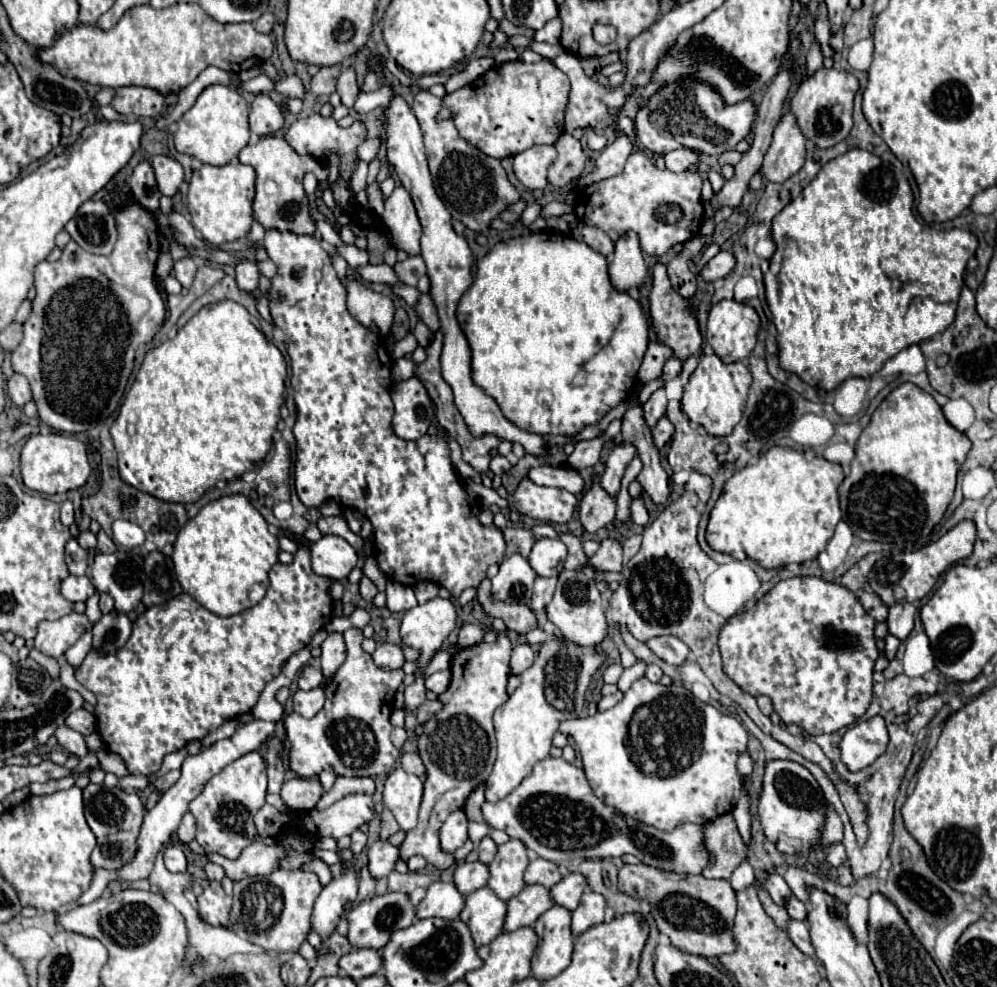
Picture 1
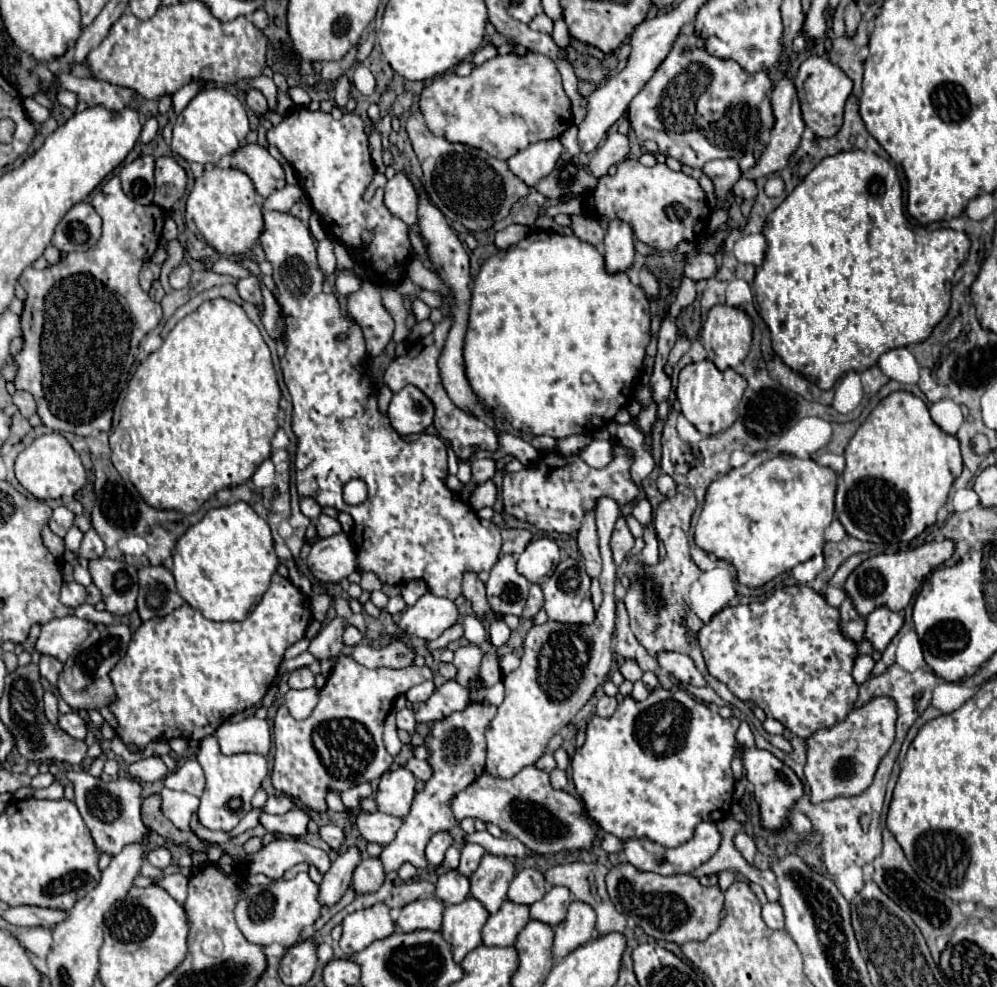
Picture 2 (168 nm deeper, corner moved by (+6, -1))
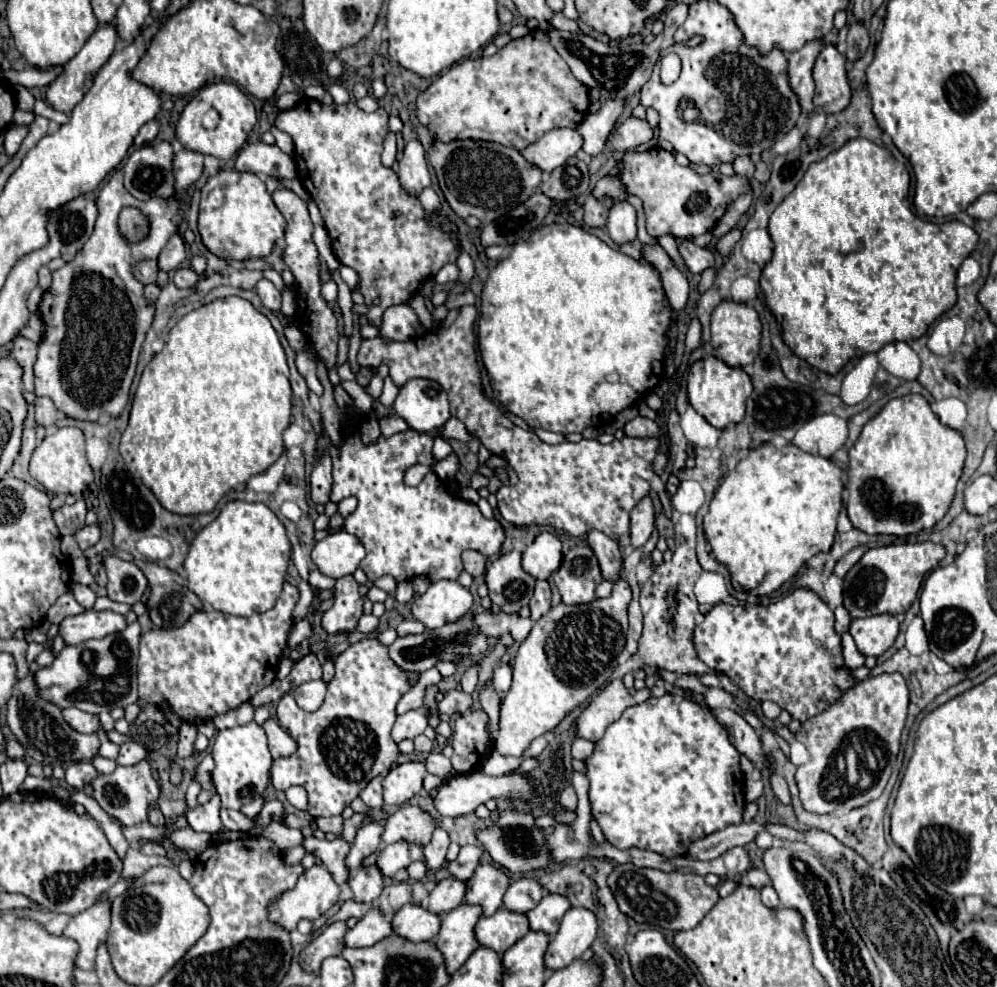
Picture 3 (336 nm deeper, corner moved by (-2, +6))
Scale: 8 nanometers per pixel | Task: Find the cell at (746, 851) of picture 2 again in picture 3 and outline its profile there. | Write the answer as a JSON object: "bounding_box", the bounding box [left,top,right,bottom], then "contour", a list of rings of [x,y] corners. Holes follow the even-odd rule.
{"bounding_box":[585,694,745,858],"contour":[[[665,694],[661,698],[649,698],[643,704],[631,706],[623,712],[623,716],[613,722],[607,730],[605,736],[595,742],[595,752],[591,758],[585,760],[587,764],[587,778],[591,782],[591,790],[589,790],[589,800],[591,800],[591,808],[593,808],[593,818],[599,822],[603,836],[609,844],[613,844],[619,850],[627,850],[627,848],[641,848],[641,850],[651,850],[657,852],[665,858],[675,858],[675,856],[685,856],[689,846],[695,840],[701,840],[729,824],[739,824],[743,820],[743,810],[745,810],[745,796],[743,796],[743,772],[739,766],[739,752],[737,748],[729,742],[725,728],[713,718],[713,714],[709,712],[707,706],[699,706],[683,696],[677,694]]]}

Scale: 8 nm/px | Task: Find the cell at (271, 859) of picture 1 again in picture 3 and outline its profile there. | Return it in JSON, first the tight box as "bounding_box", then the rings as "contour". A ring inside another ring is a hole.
{"bounding_box":[303,838,351,884],"contour":[[[305,838],[303,848],[313,856],[317,856],[325,868],[329,868],[337,884],[345,884],[349,880],[349,868],[345,864],[345,856],[351,846],[343,838],[335,838],[335,840]]]}

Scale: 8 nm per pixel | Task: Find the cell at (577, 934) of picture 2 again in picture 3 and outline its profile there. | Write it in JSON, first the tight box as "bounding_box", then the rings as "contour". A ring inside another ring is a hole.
{"bounding_box":[545,908,597,970],"contour":[[[571,908],[559,926],[555,938],[551,938],[545,952],[545,968],[561,970],[573,960],[581,958],[583,952],[593,944],[597,936],[597,918],[587,908]]]}

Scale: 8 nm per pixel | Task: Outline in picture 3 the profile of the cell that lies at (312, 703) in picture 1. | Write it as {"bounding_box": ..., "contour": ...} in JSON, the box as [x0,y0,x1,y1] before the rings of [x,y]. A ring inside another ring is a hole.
{"bounding_box":[293,680,327,712],"contour":[[[311,680],[299,684],[293,690],[293,698],[299,704],[299,708],[307,712],[315,712],[325,700],[325,692],[327,692],[327,684],[323,680]]]}

